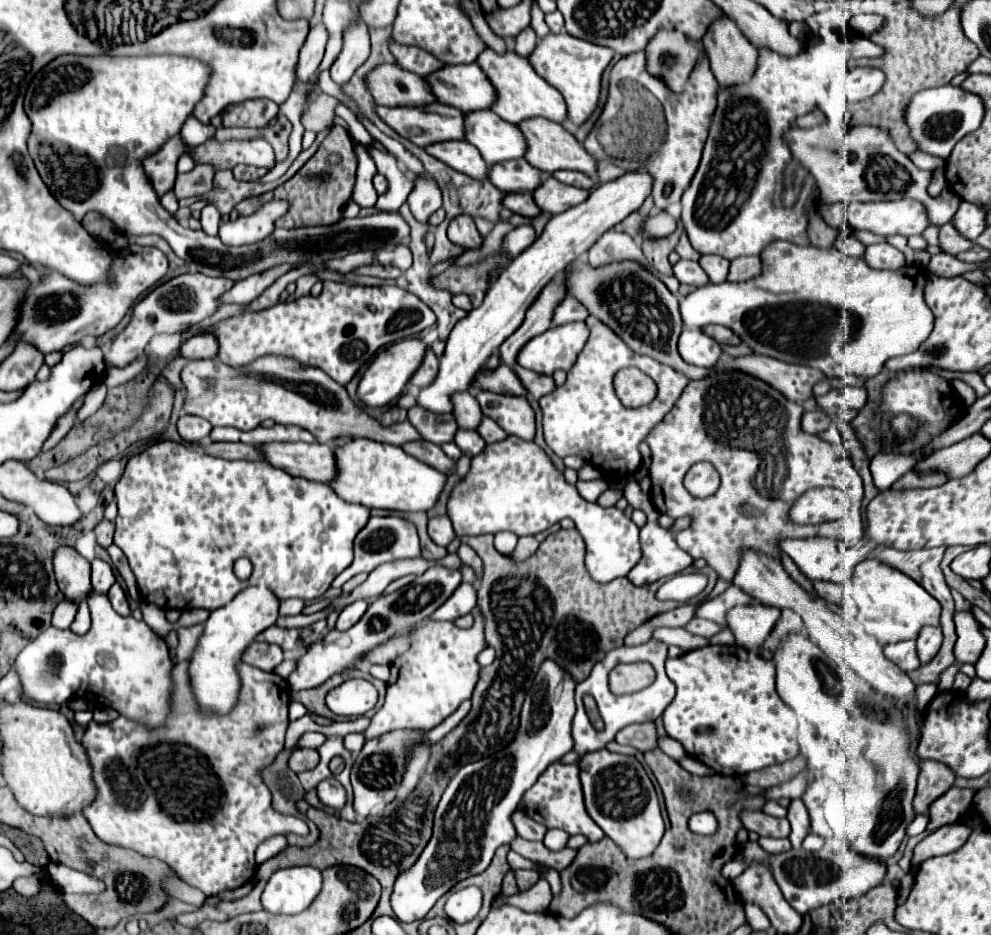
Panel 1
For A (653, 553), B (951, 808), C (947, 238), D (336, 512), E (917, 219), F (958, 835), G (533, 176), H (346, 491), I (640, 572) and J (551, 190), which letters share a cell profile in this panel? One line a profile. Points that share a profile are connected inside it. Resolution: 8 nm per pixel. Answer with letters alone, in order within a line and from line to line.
A I
B
C
D
E
F
G
H
J

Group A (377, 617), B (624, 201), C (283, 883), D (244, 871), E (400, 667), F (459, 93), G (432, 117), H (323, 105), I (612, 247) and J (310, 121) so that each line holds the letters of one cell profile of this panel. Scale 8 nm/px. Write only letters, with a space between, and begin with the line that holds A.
A
B
C
D
E
F
G
H J
I

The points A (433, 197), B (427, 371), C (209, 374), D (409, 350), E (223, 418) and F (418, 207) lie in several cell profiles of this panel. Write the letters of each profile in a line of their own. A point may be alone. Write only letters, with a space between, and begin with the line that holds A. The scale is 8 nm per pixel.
A F
B
C E
D

